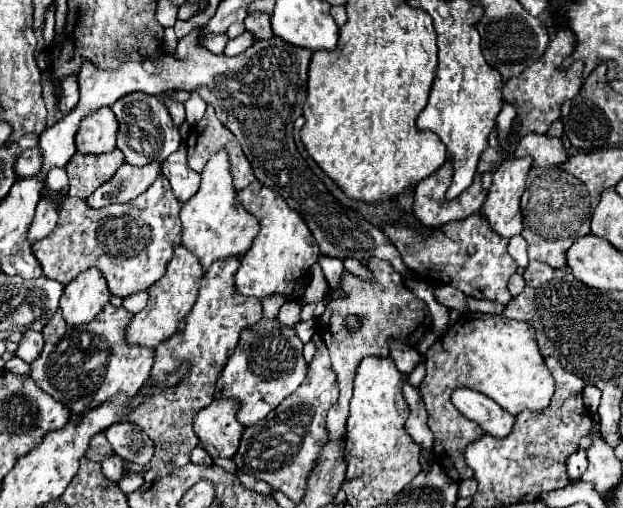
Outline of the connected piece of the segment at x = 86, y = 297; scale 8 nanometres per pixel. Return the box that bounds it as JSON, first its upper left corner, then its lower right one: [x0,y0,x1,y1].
[59,268,111,326]

